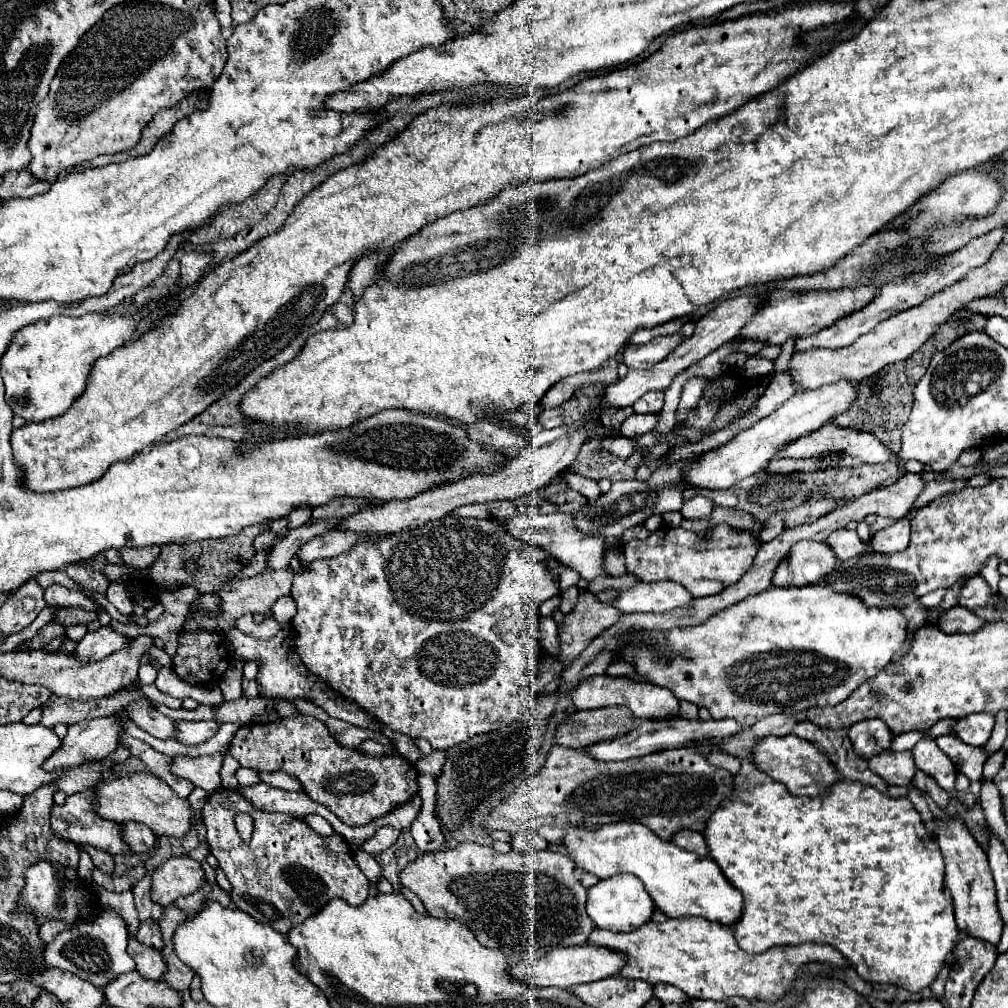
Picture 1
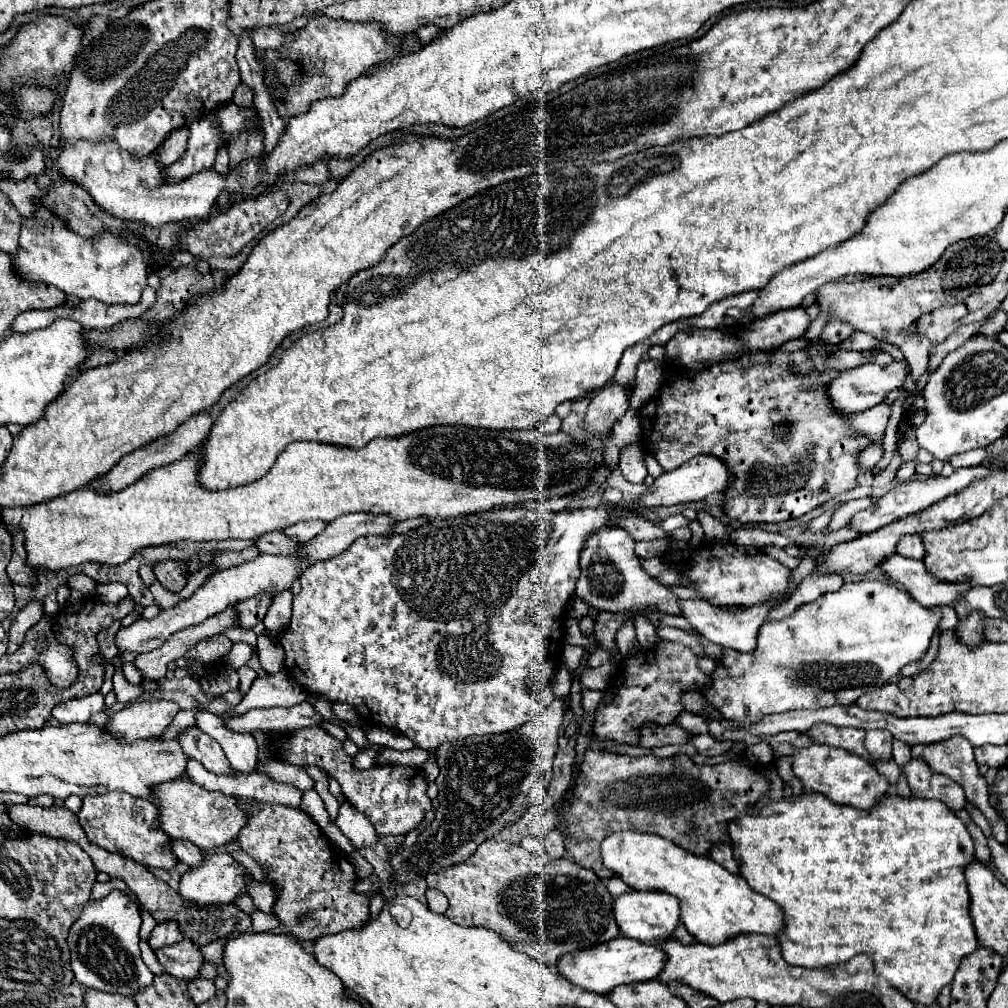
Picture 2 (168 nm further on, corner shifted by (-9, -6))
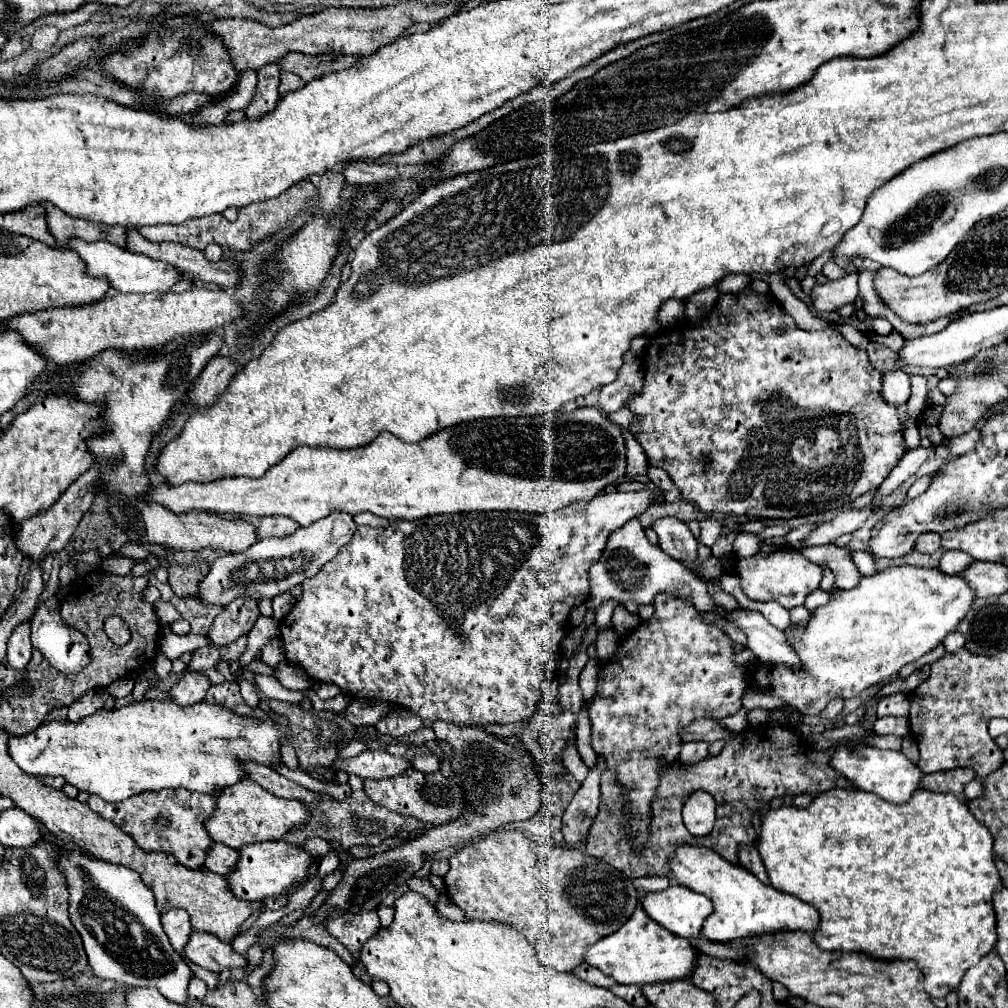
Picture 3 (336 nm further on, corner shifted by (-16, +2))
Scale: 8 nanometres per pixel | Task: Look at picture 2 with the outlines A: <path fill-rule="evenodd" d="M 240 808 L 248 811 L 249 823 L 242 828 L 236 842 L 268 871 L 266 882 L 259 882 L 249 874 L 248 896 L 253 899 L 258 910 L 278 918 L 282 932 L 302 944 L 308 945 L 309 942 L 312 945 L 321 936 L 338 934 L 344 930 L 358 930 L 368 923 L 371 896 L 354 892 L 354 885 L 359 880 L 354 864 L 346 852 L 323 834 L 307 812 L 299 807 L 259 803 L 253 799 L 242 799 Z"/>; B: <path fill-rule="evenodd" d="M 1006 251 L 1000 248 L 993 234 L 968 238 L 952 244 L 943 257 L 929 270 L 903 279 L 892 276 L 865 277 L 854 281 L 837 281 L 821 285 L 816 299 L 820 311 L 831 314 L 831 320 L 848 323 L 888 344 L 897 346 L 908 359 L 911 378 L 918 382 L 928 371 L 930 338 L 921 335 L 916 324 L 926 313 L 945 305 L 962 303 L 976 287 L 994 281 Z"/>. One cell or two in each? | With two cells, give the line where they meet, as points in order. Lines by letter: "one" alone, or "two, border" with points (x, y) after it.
A: two, border (266, 882), (277, 892), (276, 899), (271, 905), (273, 914)
B: one

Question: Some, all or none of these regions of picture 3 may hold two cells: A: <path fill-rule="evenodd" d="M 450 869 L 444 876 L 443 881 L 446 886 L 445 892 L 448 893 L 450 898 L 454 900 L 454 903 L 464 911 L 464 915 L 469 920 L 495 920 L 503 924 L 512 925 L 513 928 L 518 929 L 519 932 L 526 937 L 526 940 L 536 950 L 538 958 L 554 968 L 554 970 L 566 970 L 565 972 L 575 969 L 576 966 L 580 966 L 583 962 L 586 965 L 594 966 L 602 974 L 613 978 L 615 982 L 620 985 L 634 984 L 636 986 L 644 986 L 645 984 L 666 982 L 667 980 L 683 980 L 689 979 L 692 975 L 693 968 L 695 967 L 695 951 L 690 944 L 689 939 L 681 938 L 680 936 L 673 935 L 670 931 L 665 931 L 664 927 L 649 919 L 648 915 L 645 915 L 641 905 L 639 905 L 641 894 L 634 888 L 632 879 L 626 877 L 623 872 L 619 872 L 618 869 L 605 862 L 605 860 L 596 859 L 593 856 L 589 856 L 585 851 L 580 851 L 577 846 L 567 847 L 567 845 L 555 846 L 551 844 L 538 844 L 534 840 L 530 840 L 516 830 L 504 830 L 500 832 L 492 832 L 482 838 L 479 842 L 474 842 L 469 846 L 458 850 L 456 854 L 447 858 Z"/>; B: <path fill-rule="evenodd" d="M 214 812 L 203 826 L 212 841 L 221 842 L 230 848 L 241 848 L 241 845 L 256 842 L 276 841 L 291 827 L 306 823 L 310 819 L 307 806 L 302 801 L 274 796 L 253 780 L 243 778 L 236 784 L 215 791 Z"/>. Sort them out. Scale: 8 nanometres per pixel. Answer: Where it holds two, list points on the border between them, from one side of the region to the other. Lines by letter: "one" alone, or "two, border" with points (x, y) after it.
A: two, border (639, 905), (618, 929), (603, 935), (583, 952), (582, 958), (584, 961)
B: one

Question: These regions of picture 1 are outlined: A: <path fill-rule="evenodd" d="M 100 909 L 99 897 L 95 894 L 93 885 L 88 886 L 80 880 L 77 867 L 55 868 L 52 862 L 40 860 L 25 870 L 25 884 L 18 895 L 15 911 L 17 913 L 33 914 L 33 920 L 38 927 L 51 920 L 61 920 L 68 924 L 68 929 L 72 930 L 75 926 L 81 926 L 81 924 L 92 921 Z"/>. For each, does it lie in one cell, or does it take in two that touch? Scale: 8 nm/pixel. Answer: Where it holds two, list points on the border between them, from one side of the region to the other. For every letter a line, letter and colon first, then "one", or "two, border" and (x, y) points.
A: one

